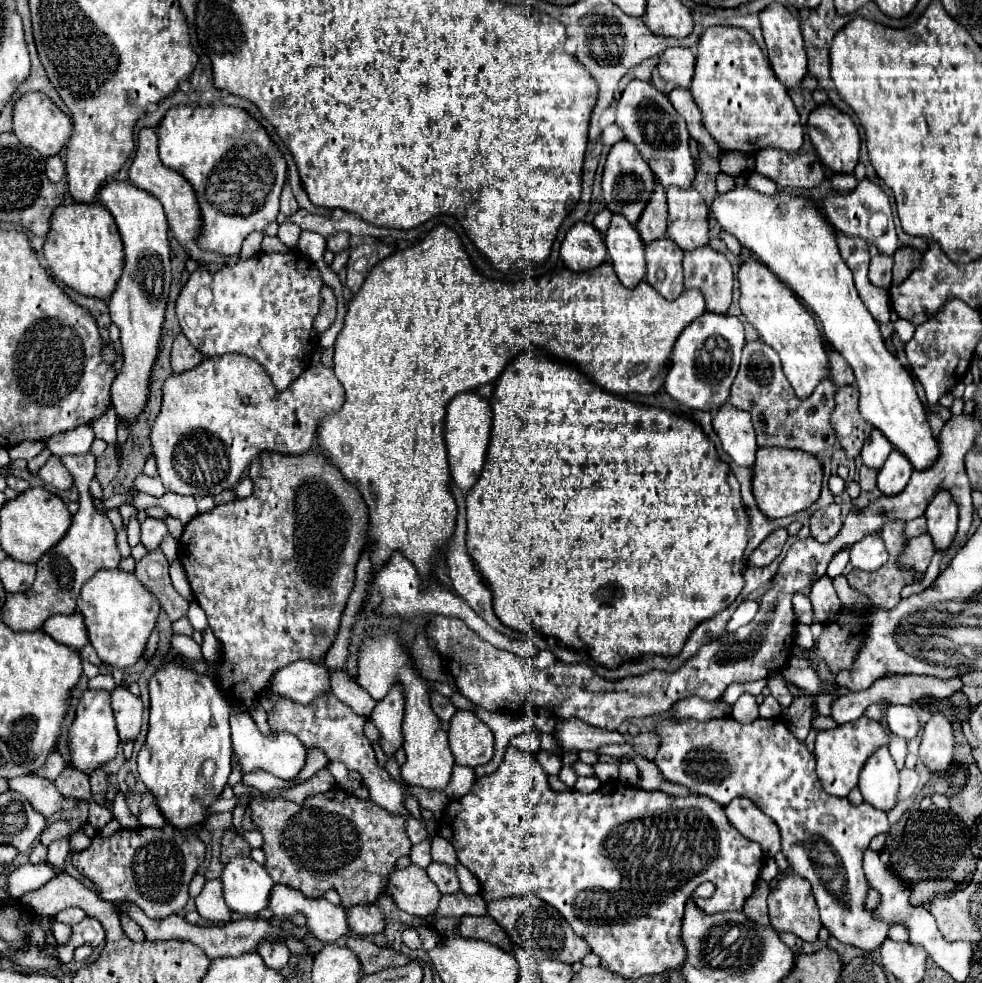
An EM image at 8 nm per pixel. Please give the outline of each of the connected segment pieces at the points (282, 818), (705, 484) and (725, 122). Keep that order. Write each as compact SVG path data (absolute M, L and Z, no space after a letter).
M342 788L312 796L302 804L256 796L248 804L248 810L256 830L264 838L264 868L272 880L294 886L312 898L320 898L332 888L340 894L346 908L352 904L372 904L384 890L396 860L412 848L400 816L386 812L372 800L360 800Z
M542 348L520 352L512 358L494 382L494 392L488 402L492 408L492 432L482 474L466 496L466 546L494 596L494 610L504 626L526 634L538 630L562 640L568 648L588 654L606 668L616 668L624 660L640 658L640 654L680 654L686 638L700 622L712 618L736 600L744 586L742 556L748 544L750 520L736 476L730 466L718 458L714 444L696 420L610 394L590 380L590 376L584 376L576 364L554 360Z
M710 26L706 28L700 38L698 38L698 54L696 54L696 70L694 70L694 76L692 76L692 84L690 84L690 92L694 96L694 102L698 104L700 112L702 112L702 124L704 128L708 130L708 134L718 140L718 146L722 152L728 152L728 150L738 150L738 152L744 152L744 154L756 154L758 150L762 148L780 148L784 152L798 152L800 146L802 146L802 124L800 124L800 116L798 116L798 110L794 106L794 102L790 100L788 96L788 90L784 88L784 84L780 80L776 80L776 74L772 72L770 64L768 64L768 58L762 54L760 46L756 44L756 40L752 40L752 36L748 36L748 32L744 32L742 28L736 28L736 26Z

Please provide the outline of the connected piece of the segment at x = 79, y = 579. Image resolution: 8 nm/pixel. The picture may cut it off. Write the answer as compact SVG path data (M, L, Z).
M72 454L62 456L62 464L74 476L74 484L80 492L80 508L72 516L72 524L64 538L50 548L38 562L36 562L36 580L28 592L8 594L6 604L2 608L2 622L16 632L40 630L44 622L54 614L72 614L76 610L76 600L80 596L80 588L86 580L90 580L100 568L116 568L120 562L120 552L114 540L114 528L110 520L98 512L90 498L90 480L94 476L94 462L92 454Z

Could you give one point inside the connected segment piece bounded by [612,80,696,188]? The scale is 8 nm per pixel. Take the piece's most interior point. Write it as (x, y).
(648, 120)

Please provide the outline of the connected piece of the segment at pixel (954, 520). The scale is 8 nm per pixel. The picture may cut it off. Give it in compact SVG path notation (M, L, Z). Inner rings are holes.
M948 490L936 492L926 508L928 534L932 536L938 550L948 548L958 528L958 506Z

